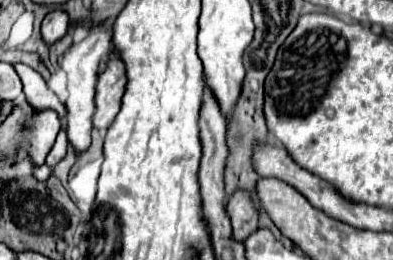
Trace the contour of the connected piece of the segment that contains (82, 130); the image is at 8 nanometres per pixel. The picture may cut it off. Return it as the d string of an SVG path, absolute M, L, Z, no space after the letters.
M101 25L95 27L93 31L89 31L89 35L75 43L61 59L61 69L67 73L67 91L69 97L65 101L67 107L67 137L69 137L69 145L73 147L75 155L81 155L89 149L91 145L91 115L93 115L93 97L95 97L95 83L99 77L99 63L103 59L103 55L107 55L111 49L111 27Z

